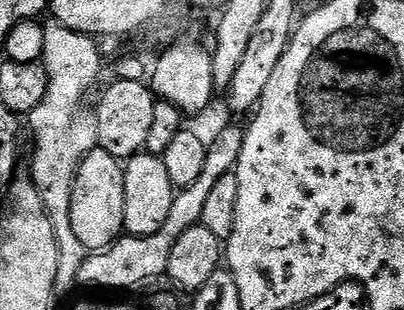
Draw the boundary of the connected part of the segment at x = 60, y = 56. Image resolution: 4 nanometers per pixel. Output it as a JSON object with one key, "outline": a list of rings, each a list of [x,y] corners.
{"outline":[[[56,22],[46,23],[41,60],[47,70],[47,94],[43,102],[27,114],[29,128],[33,131],[31,179],[35,190],[39,190],[39,198],[43,198],[47,218],[51,218],[59,250],[59,270],[55,274],[58,293],[77,284],[79,266],[83,266],[87,255],[83,242],[79,242],[75,230],[71,230],[71,190],[83,158],[98,147],[94,121],[90,113],[89,116],[85,113],[85,95],[101,76],[101,52],[97,44],[94,37],[84,36]]]}

